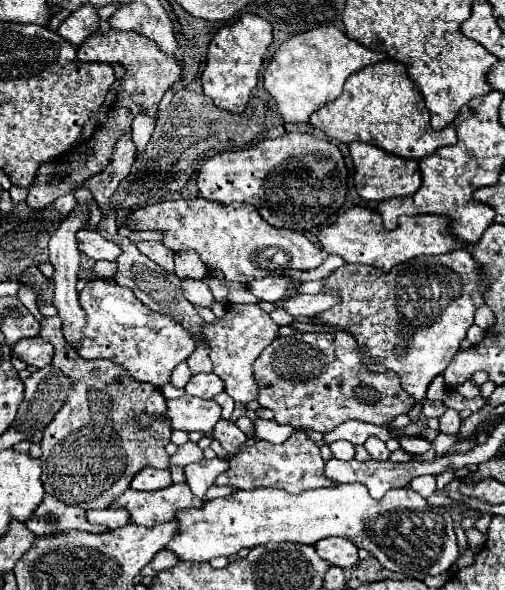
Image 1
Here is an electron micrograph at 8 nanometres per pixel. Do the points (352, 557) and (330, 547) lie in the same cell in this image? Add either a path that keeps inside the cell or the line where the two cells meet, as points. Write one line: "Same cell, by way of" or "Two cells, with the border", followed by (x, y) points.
Same cell, by way of (350, 560)

